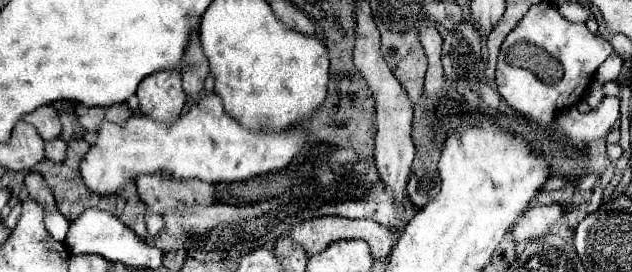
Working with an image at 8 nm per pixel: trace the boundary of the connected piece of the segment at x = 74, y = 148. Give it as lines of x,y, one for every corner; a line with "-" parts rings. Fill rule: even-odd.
71,140
71,142
67,144
67,158
65,158
63,162
55,164
55,162
51,162
51,160
41,160
41,162
37,164
37,168
35,168
35,170
39,170
39,174
45,178
45,184
49,186
49,190
53,192
59,212
65,214
69,220
75,220
79,214
83,214
83,212
85,212
87,208
91,208
91,206
117,208
117,202
115,202
113,196
97,196
97,194
91,194
91,192
85,188
85,184
83,184
83,180
81,180
81,176
79,176
79,162
81,162
81,158
85,156
87,150
89,150
89,144
87,144
85,140

